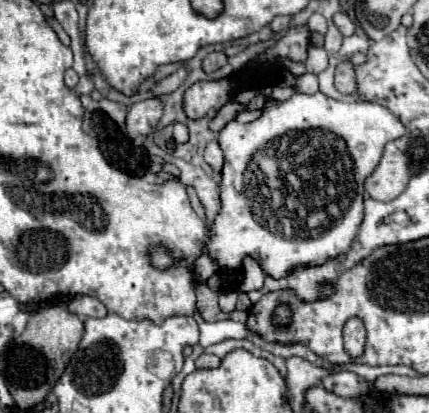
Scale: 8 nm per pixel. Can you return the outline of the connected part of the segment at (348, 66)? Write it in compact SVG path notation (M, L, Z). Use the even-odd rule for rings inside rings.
M342 61L336 67L336 89L346 95L356 93L356 75L354 65L350 61Z

